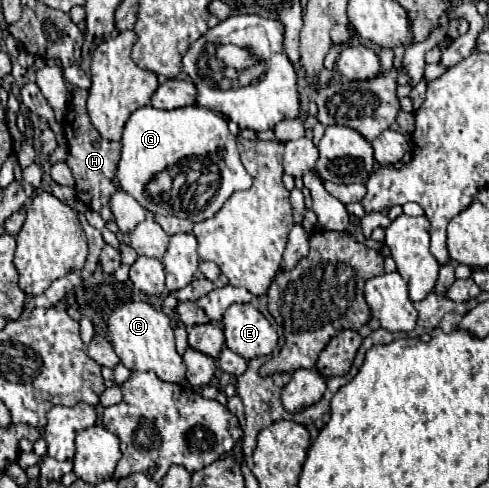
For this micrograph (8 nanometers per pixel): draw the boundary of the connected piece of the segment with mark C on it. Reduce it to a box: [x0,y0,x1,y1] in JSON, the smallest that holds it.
[106,301,186,383]

